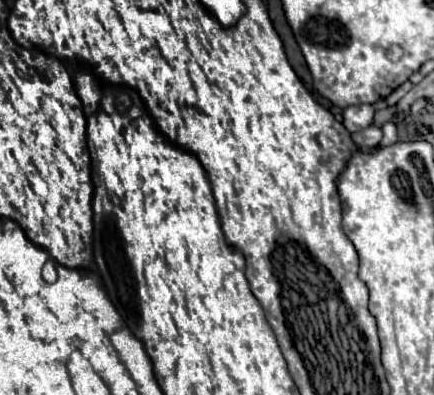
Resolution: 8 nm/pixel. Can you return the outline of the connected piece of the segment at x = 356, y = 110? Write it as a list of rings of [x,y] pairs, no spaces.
[[[360,104],[360,106],[348,106],[344,110],[344,126],[350,132],[360,132],[368,126],[372,126],[374,122],[374,106],[372,104]]]

